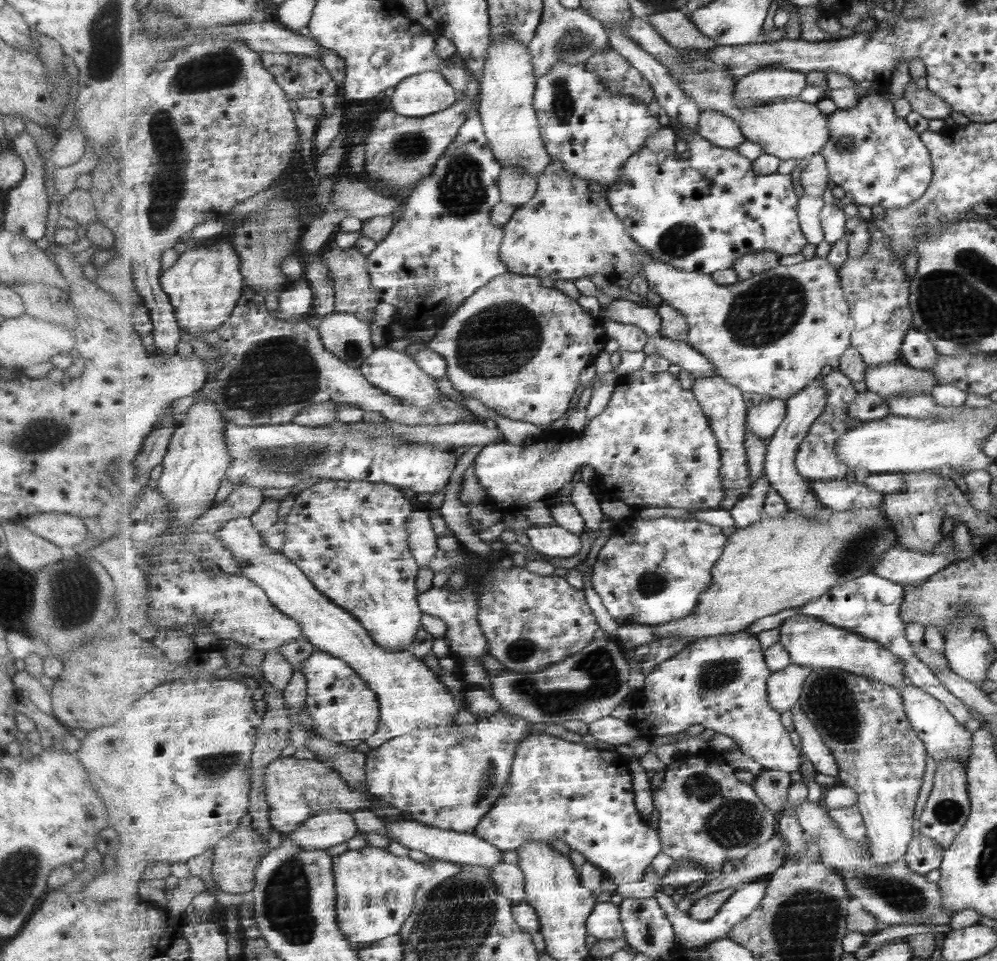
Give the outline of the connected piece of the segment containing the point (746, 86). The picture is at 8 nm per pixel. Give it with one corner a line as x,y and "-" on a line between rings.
764,68
763,70
752,72
745,78
742,78
741,81
738,81
734,90
734,96
736,96
736,100
745,102
741,103
740,106
765,104
778,99
799,99
799,95
807,85
807,75
801,71
787,68

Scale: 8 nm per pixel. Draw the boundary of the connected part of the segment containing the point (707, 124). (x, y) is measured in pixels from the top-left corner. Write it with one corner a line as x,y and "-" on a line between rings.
705,109
698,125
698,133
715,146
735,149
746,138
741,127
733,118
721,111

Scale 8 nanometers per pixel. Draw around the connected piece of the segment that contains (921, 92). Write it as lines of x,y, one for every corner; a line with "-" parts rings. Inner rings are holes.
907,83
903,96
912,104
913,110
925,119
945,119
950,114
950,106
935,96
929,89
920,89
918,84

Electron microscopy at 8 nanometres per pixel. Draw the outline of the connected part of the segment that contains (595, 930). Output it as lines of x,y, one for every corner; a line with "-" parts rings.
612,901
597,903
586,922
589,936
597,941
625,937
620,906

